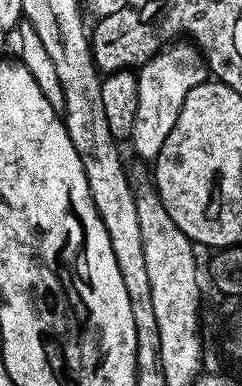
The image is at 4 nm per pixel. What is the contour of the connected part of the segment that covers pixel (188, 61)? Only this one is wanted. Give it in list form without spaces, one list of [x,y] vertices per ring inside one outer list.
[[[172,42],[164,46],[138,69],[137,119],[133,122],[129,145],[141,159],[153,162],[157,154],[161,154],[161,146],[165,146],[165,138],[169,138],[169,130],[173,130],[181,106],[185,106],[185,94],[189,94],[193,86],[204,83],[208,76],[203,55],[191,42]]]

